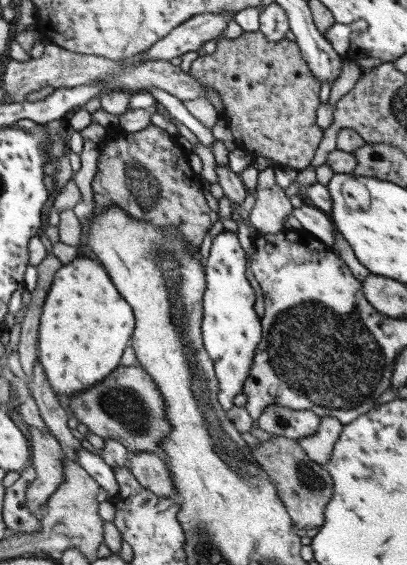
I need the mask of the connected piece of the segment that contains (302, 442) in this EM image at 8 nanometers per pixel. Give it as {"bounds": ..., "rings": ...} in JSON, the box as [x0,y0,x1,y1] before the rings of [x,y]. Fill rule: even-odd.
{"bounds":[297,418,343,466],"rings":[[[323,418],[313,436],[299,438],[297,442],[313,462],[319,462],[321,466],[325,466],[333,452],[333,444],[337,442],[341,434],[341,428],[343,426],[339,424],[337,418]]]}

